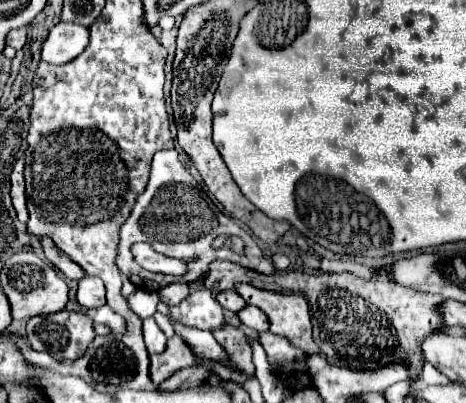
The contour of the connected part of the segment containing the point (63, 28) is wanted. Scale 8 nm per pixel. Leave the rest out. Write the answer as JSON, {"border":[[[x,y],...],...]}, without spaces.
{"border":[[[59,22],[51,28],[43,44],[43,60],[47,64],[67,64],[77,58],[89,44],[89,30],[73,22]]]}

